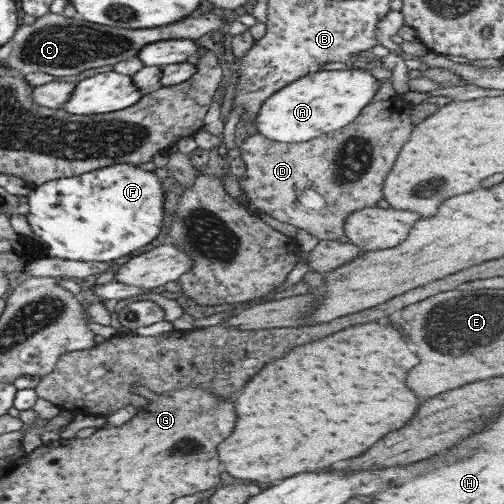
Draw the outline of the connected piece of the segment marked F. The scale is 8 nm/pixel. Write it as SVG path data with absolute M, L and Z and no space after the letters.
M113 164L112 166L101 168L92 172L85 172L80 176L62 177L58 180L49 180L43 182L43 184L32 187L28 194L29 213L25 218L33 232L33 239L45 246L47 250L47 257L58 258L65 261L81 261L83 263L112 263L113 261L121 258L121 256L127 256L143 246L147 246L161 230L161 224L163 224L163 184L161 179L157 178L153 172L145 172L141 168L136 168L135 165L129 164Z

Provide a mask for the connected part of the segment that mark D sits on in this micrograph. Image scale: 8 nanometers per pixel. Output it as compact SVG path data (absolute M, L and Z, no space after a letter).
M394 95L387 100L369 103L361 110L359 116L357 116L355 120L352 120L351 123L346 124L344 128L303 143L277 143L276 141L265 139L259 133L255 136L245 138L238 147L238 150L241 152L240 159L245 166L245 174L243 174L243 177L238 177L239 186L243 189L243 194L247 196L250 203L253 204L260 213L269 214L269 216L272 216L275 220L279 220L279 222L286 222L287 224L291 224L291 226L301 228L305 230L307 234L318 238L318 240L336 240L337 238L341 238L341 236L344 235L344 220L349 213L365 207L375 207L375 202L383 198L381 184L383 184L387 172L391 170L399 148L405 144L405 140L409 138L409 132L411 132L411 128L413 128L413 124L411 124L411 119L409 118L410 107L411 104L402 100L398 95Z

